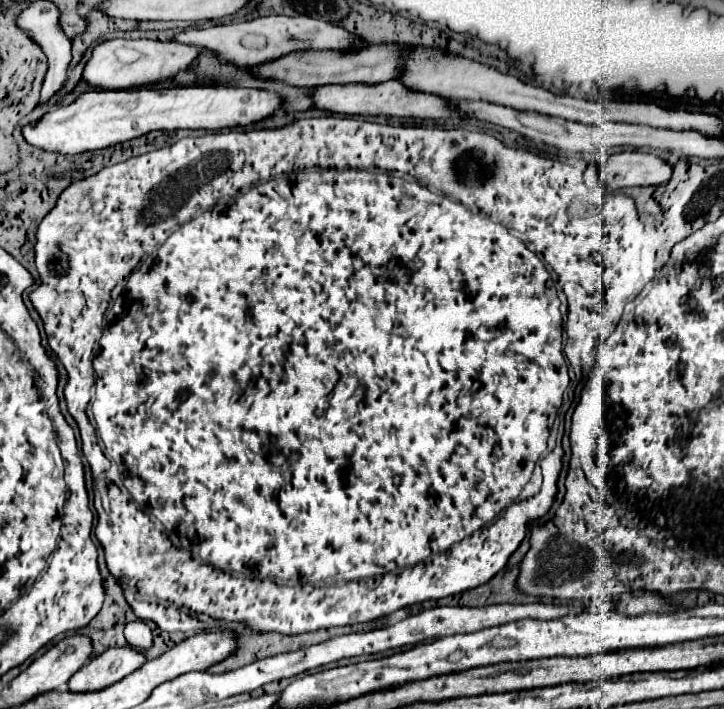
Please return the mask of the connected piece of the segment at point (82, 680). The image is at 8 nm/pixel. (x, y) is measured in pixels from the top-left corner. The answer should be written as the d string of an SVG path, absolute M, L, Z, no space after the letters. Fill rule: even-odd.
M111 648L99 658L87 662L83 668L79 668L71 680L69 690L71 692L97 692L103 690L139 666L145 664L143 654L139 654L133 648Z

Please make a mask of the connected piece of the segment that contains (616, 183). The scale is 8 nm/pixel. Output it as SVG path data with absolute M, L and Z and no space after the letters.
M625 150L611 154L601 166L601 182L607 190L629 186L659 186L671 178L671 166L653 152Z

